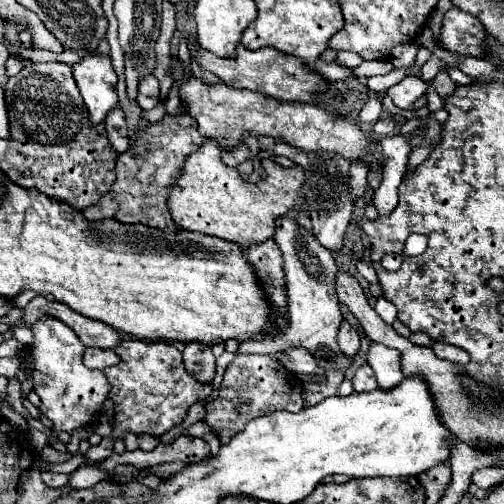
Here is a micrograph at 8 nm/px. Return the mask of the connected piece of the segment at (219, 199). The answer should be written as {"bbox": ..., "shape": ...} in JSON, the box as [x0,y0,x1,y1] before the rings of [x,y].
{"bbox":[168,139,310,251],"shape":[[[208,139],[204,141],[204,147],[186,159],[184,173],[168,197],[172,219],[180,229],[220,237],[224,241],[236,243],[246,251],[250,245],[272,239],[276,231],[276,219],[284,217],[288,211],[302,209],[306,215],[310,215],[302,193],[304,171],[300,165],[286,169],[272,159],[262,159],[262,167],[266,169],[268,179],[260,179],[254,185],[244,181],[234,167],[224,165],[220,161],[220,153],[220,147]]]}

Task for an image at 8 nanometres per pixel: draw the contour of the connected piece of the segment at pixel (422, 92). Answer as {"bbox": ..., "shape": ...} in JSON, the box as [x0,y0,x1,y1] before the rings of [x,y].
{"bbox":[388,77,428,109],"shape":[[[404,77],[398,85],[388,89],[388,95],[392,97],[394,105],[400,109],[420,109],[426,107],[428,83],[418,77]]]}

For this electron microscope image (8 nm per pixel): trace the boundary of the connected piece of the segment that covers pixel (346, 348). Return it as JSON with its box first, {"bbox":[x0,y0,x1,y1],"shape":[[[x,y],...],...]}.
{"bbox":[338,323,360,357],"shape":[[[342,323],[340,331],[338,331],[338,345],[342,349],[344,355],[348,357],[356,357],[358,349],[360,349],[360,335],[356,333],[356,329],[350,323]]]}

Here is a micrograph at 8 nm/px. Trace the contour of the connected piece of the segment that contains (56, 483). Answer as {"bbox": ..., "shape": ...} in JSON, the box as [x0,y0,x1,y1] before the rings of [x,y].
{"bbox":[41,471,70,487],"shape":[[[42,471],[41,479],[48,487],[64,487],[68,484],[70,474],[52,473],[52,471]]]}

